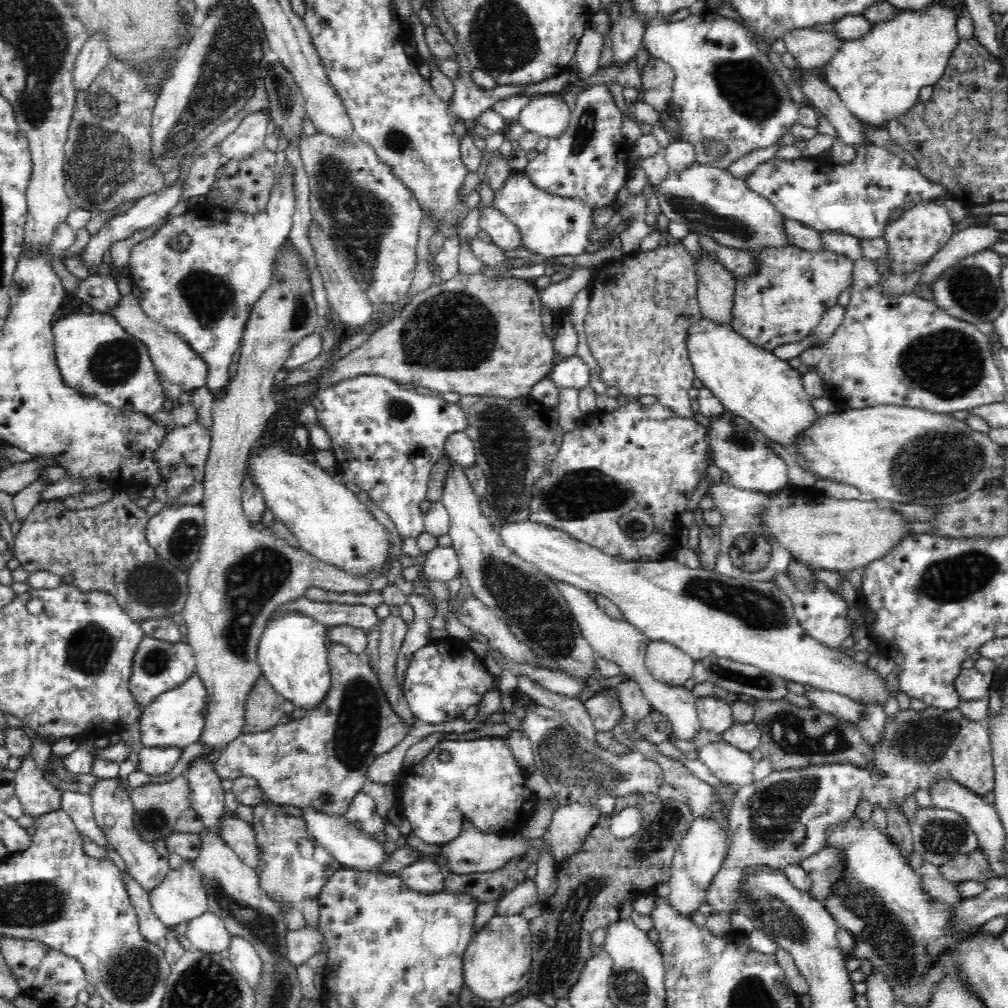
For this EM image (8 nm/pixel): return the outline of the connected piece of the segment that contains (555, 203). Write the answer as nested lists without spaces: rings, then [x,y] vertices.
[[[511,170],[504,184],[498,190],[494,190],[490,205],[515,225],[521,234],[523,246],[534,254],[540,254],[543,258],[575,257],[586,253],[586,248],[592,244],[589,239],[590,232],[597,229],[593,219],[596,208],[591,208],[579,198],[556,196],[534,186],[525,170]]]

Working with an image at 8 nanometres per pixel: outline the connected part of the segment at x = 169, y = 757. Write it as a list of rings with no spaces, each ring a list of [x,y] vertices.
[[[139,748],[135,764],[136,771],[152,777],[169,774],[178,762],[181,751],[178,748]]]

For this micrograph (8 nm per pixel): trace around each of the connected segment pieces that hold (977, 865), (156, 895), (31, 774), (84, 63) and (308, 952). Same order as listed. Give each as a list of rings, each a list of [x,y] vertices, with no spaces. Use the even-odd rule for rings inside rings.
[[[979,846],[976,850],[958,854],[946,864],[939,866],[939,872],[941,877],[952,884],[960,883],[964,880],[976,880],[984,883],[995,876]]]
[[[184,861],[178,869],[169,869],[168,875],[158,884],[158,887],[149,892],[148,901],[152,914],[162,922],[166,930],[174,929],[182,922],[187,923],[207,911],[206,892],[201,874],[190,865],[190,861]]]
[[[30,753],[20,759],[20,767],[16,769],[16,794],[22,804],[24,815],[40,817],[49,814],[51,811],[62,810],[62,793],[60,788],[55,788],[43,777],[43,772],[38,770],[36,762]]]
[[[102,33],[93,34],[86,39],[72,70],[74,98],[78,91],[85,91],[94,82],[98,73],[107,66],[109,58],[108,44]]]
[[[304,927],[300,930],[287,931],[286,934],[286,959],[290,965],[298,968],[306,963],[308,958],[314,956],[322,948],[322,933],[320,929]]]

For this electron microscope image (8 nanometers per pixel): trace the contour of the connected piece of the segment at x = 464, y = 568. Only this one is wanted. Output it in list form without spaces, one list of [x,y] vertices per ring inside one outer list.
[[[446,459],[450,461],[450,468],[444,478],[440,502],[449,516],[447,534],[450,535],[452,548],[459,558],[459,572],[471,586],[472,596],[482,601],[498,619],[504,621],[511,633],[534,654],[556,660],[567,676],[581,680],[594,678],[590,674],[596,666],[595,652],[592,652],[589,642],[582,636],[555,581],[504,545],[492,526],[491,519],[482,515],[481,500],[467,479],[465,468],[454,460]]]

